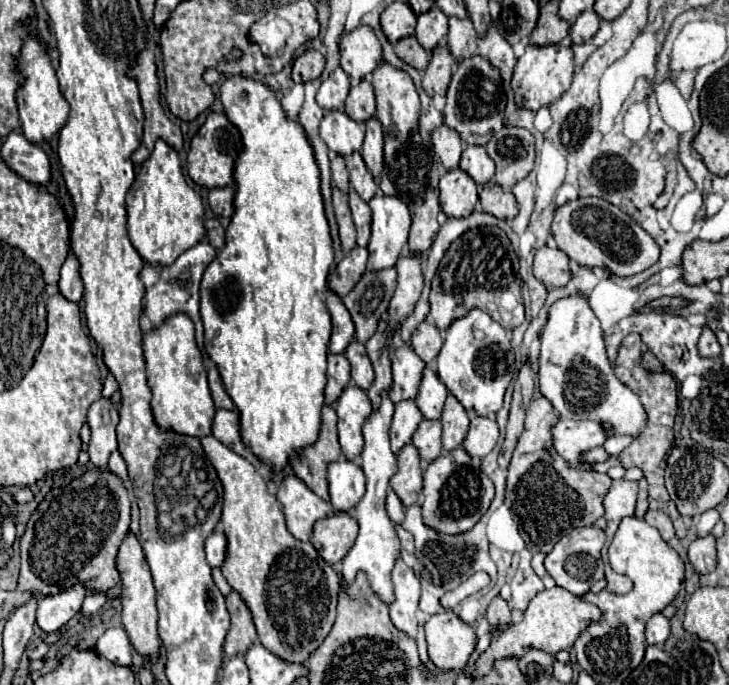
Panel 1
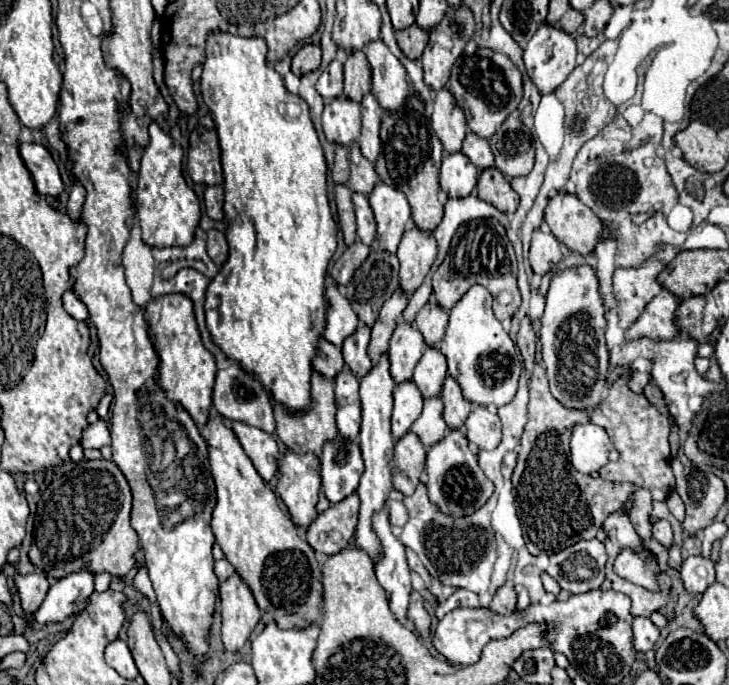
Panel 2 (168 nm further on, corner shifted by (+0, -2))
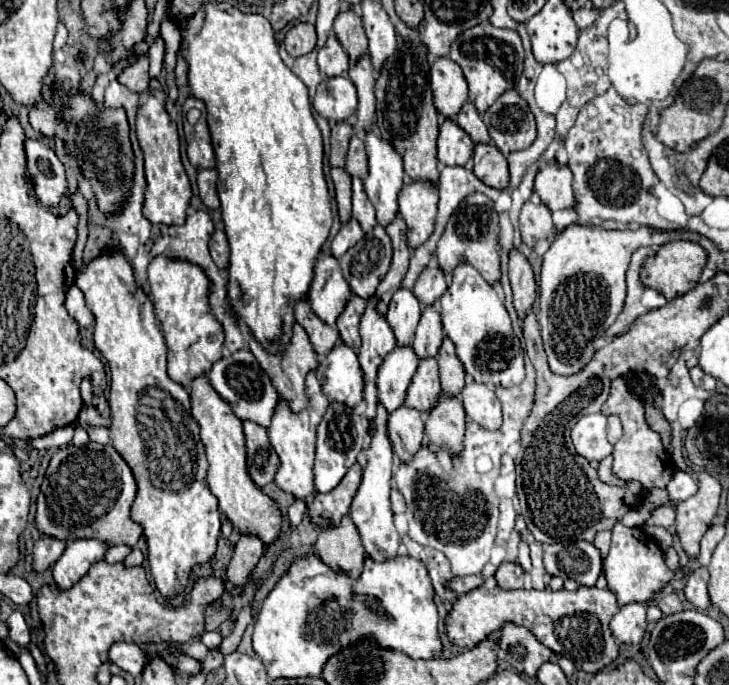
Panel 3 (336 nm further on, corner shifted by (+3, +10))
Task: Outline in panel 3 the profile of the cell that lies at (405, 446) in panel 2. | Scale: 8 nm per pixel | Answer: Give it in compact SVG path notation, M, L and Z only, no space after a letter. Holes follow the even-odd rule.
M408 406L396 408L388 418L388 436L398 460L408 462L418 452L424 440L424 418Z

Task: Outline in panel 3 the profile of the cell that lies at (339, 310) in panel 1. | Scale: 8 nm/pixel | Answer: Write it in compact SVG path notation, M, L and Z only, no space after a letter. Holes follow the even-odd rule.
M320 252L314 266L314 280L310 284L310 304L312 310L328 324L336 324L336 318L342 314L352 292L348 282L340 272L340 264L332 254Z

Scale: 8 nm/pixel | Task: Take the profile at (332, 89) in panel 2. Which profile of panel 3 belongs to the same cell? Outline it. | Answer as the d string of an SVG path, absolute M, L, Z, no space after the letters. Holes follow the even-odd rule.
M330 34L324 48L318 50L318 66L320 66L320 72L326 76L340 76L348 70L350 66L348 54L344 52L342 44L334 34Z

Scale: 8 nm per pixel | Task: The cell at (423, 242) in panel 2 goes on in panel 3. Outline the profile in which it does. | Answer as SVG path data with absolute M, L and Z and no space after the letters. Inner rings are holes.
M410 180L402 186L400 196L400 214L408 224L408 244L416 248L428 240L434 230L438 192L436 184L428 180Z

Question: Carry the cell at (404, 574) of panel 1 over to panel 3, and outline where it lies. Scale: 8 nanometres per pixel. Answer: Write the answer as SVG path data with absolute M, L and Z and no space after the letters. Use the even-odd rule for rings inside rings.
M378 404L376 418L372 420L372 424L368 428L368 444L364 448L366 466L364 466L362 484L360 484L360 488L352 500L350 512L348 512L362 536L366 554L378 562L398 556L398 544L400 544L400 534L392 522L392 508L390 508L390 478L392 478L394 454L392 454L392 444L390 444L388 432L386 432L386 422L388 422L388 410L384 408L384 404Z

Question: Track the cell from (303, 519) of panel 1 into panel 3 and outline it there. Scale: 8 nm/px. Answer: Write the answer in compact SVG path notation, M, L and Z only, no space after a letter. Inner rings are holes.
M316 370L308 372L306 376L306 396L308 396L308 406L300 412L294 412L286 400L278 400L276 408L274 408L274 416L272 416L272 424L268 428L268 436L272 442L272 448L278 452L280 456L280 468L276 472L276 484L278 488L282 488L284 492L296 496L296 498L304 498L308 494L314 492L314 446L316 446L316 428L324 416L324 410L328 408L330 400L324 396L320 380L316 378Z

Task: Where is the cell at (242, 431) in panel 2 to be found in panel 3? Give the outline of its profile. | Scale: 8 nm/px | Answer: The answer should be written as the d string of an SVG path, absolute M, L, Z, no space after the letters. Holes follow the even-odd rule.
M244 422L244 436L246 436L248 474L258 488L264 488L266 484L270 484L274 480L280 460L278 460L276 452L272 450L268 432L262 426L258 426L254 422Z

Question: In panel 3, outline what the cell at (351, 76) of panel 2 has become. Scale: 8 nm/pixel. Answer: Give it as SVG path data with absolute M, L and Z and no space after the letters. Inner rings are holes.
M354 8L340 10L334 20L334 32L350 56L350 62L356 62L368 50L368 38L362 26L362 18Z

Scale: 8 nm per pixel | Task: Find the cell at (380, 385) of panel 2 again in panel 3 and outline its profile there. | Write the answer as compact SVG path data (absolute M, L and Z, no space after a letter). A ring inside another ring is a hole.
M376 296L368 298L368 306L360 320L360 338L362 346L358 348L360 366L364 370L364 400L366 400L366 412L364 416L372 420L376 416L376 404L378 404L378 390L376 390L376 372L380 366L380 360L396 346L396 338L392 328L386 322L386 316L378 312L376 308L378 300Z

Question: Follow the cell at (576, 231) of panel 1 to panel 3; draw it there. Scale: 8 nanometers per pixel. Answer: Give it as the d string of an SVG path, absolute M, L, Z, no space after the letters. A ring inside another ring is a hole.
M558 162L542 166L534 180L534 192L552 212L574 206L570 168Z

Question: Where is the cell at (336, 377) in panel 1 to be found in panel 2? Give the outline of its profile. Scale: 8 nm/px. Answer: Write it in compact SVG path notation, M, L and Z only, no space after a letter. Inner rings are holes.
M321 338L317 348L317 358L313 360L313 368L321 376L327 376L327 380L333 380L343 370L343 366L345 366L345 360L341 350L331 342L327 342L325 338Z

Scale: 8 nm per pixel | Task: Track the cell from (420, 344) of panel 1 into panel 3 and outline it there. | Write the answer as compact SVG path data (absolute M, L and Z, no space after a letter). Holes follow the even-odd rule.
M428 264L420 272L414 284L414 294L418 296L422 306L430 306L438 302L438 298L446 292L446 288L448 288L448 282L446 282L446 274L442 272L442 268L438 264Z

